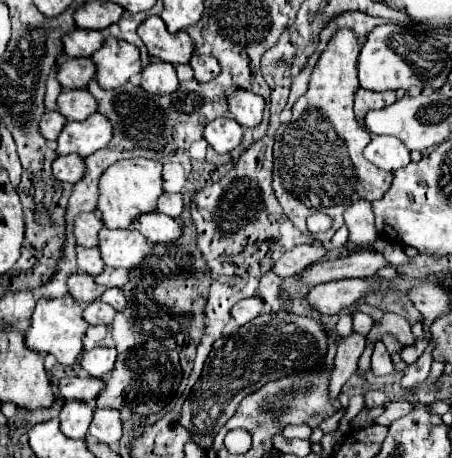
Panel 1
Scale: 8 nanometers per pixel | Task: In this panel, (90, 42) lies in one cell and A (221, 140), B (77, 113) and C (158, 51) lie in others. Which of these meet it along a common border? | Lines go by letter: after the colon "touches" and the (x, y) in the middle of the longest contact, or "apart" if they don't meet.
A: apart
B: apart
C: apart

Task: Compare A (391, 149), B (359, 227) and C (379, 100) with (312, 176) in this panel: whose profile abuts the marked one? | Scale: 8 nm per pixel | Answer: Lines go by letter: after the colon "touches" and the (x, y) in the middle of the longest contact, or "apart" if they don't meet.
A: touches (372, 162)
B: touches (352, 204)
C: touches (354, 112)

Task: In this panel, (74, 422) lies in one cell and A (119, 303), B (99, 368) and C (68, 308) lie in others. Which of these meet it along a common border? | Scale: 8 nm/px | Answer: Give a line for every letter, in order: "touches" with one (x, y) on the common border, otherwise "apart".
A: apart
B: apart
C: apart

